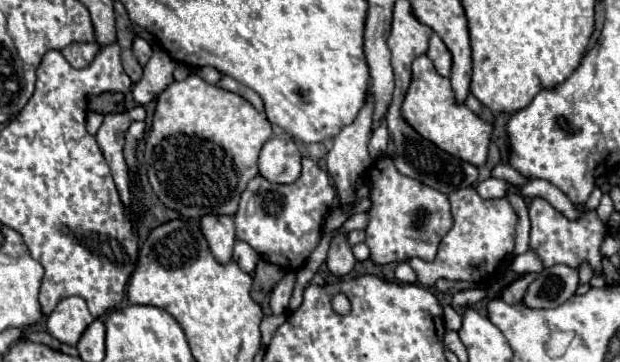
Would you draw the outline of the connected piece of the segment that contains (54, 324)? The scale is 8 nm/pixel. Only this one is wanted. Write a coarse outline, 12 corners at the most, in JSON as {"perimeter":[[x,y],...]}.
{"perimeter":[[65,297],[47,329],[75,345],[93,317],[81,297]]}

